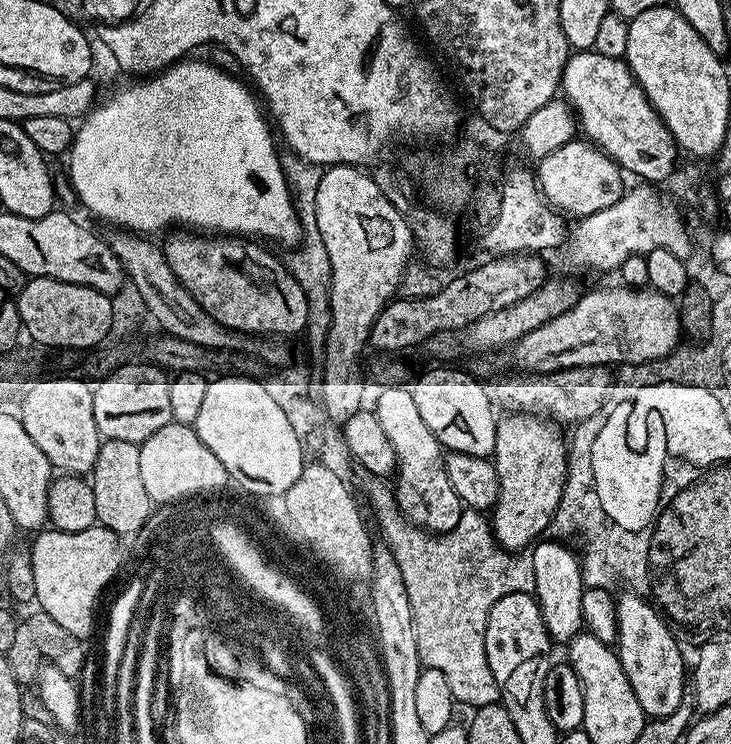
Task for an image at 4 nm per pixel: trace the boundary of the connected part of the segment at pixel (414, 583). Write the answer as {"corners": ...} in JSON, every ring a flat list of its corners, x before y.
{"corners":[[391,487,376,488,372,492,372,512,376,515,376,524,384,531,382,544,397,559,402,572,402,582,409,595,410,610,413,612,414,633,418,644,420,663,424,668,442,670,446,682,450,682,453,701,469,704,475,710,490,706,500,700,498,682,486,662,486,622,490,610,506,594,532,592,534,582,534,562,531,555,509,552,501,546,492,532,489,517,483,511,461,511,458,526,449,532,433,534,413,524,404,517,395,491]]}

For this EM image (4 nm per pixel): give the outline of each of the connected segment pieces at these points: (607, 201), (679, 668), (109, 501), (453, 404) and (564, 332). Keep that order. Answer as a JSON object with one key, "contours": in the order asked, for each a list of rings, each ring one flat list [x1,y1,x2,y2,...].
{"contours":[[[577,138,566,142,558,146,558,150,539,157,537,164,540,165,535,165,534,175,541,194,565,217,598,214,598,210,606,210,606,206,614,206,614,202,624,197,626,176,620,165,587,139]],[[629,590,621,592,616,601,618,655,626,678,630,678,634,698,638,698,638,706,642,706,645,717,674,714,686,691,686,668,684,672,680,644,672,637,669,621,643,595]],[[104,440,90,473,90,483,94,490,94,510,99,527,108,528,121,538,132,538,152,516,154,501,150,494,146,494,146,486,142,483,139,444]],[[454,366,436,367,440,368,424,373,411,385,414,402,426,426,430,426,430,434,449,452,491,457,496,451,498,416,494,414,494,402,487,387,469,371,450,368]],[[648,286,619,287,585,291,566,314,551,318,513,343,506,352,516,367,513,369,524,374,543,374,599,364,621,366,662,359,675,352,682,340,677,301]]]}

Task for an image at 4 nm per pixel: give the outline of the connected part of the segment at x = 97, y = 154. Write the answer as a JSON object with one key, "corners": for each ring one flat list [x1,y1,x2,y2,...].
{"corners":[[185,58,171,64,159,74,137,79,135,81,137,84,128,84,125,88,118,89,113,96,108,96,105,100,103,97,92,111,83,117,79,125,81,128,75,129,70,155,67,157,67,160,69,159,68,176,72,179,72,188,76,191,77,198,98,219,112,224,108,226,115,226,117,229,127,230,133,234,152,234,148,232,160,232,171,224,180,224,176,226,184,230,195,230,200,234,235,234,241,238,259,238,264,242,273,240,276,244,288,244,287,246,301,243,300,217,296,214,296,202,292,198,292,192,284,177,284,170,280,165,280,152,278,147,276,148,277,137,274,135,273,125,257,93,243,79,240,81,238,77,223,72,218,65,192,59,196,58]]}

